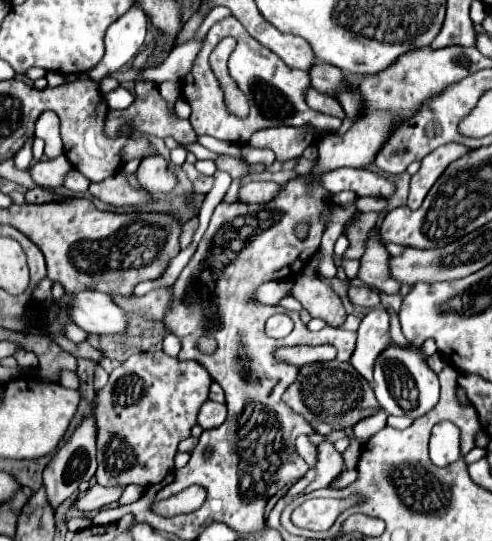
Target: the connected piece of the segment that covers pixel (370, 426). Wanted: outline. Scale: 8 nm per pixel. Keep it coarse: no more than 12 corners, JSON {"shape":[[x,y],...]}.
{"shape":[[387,412],[361,420],[353,426],[355,436],[365,442],[387,424]]}

